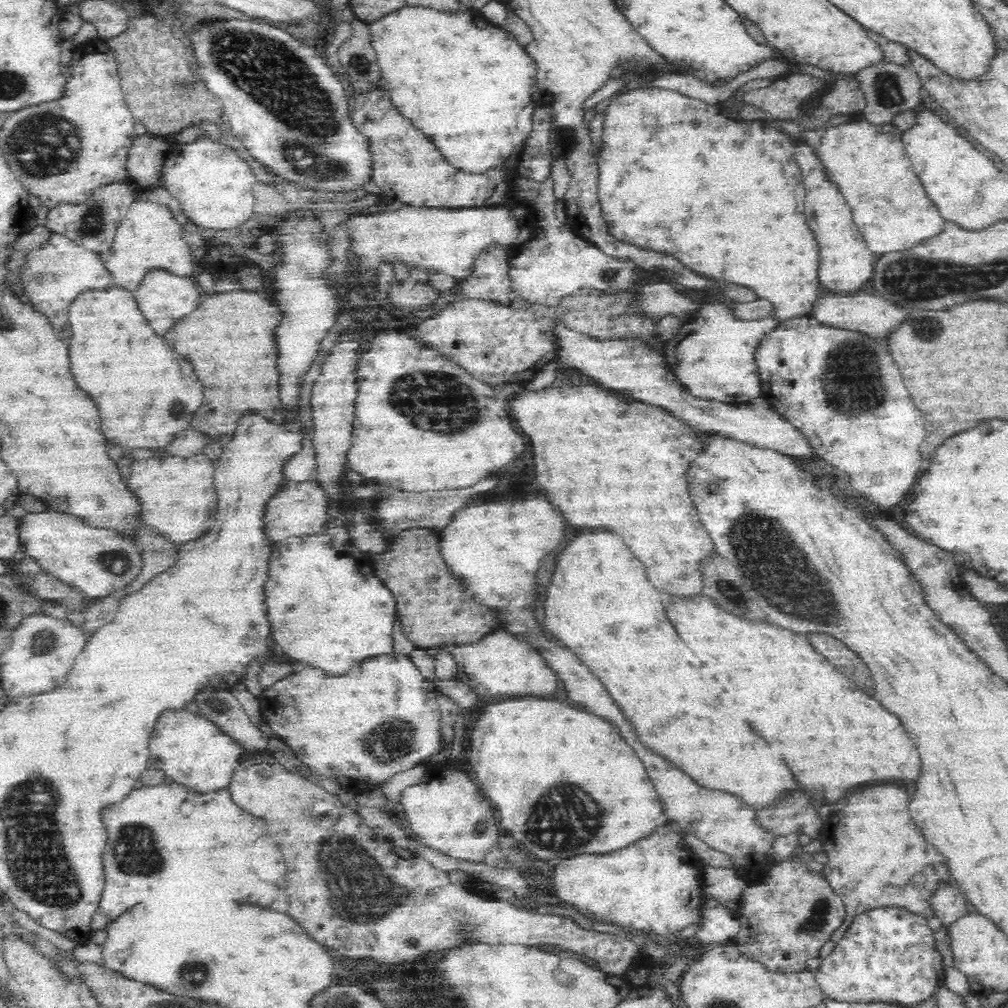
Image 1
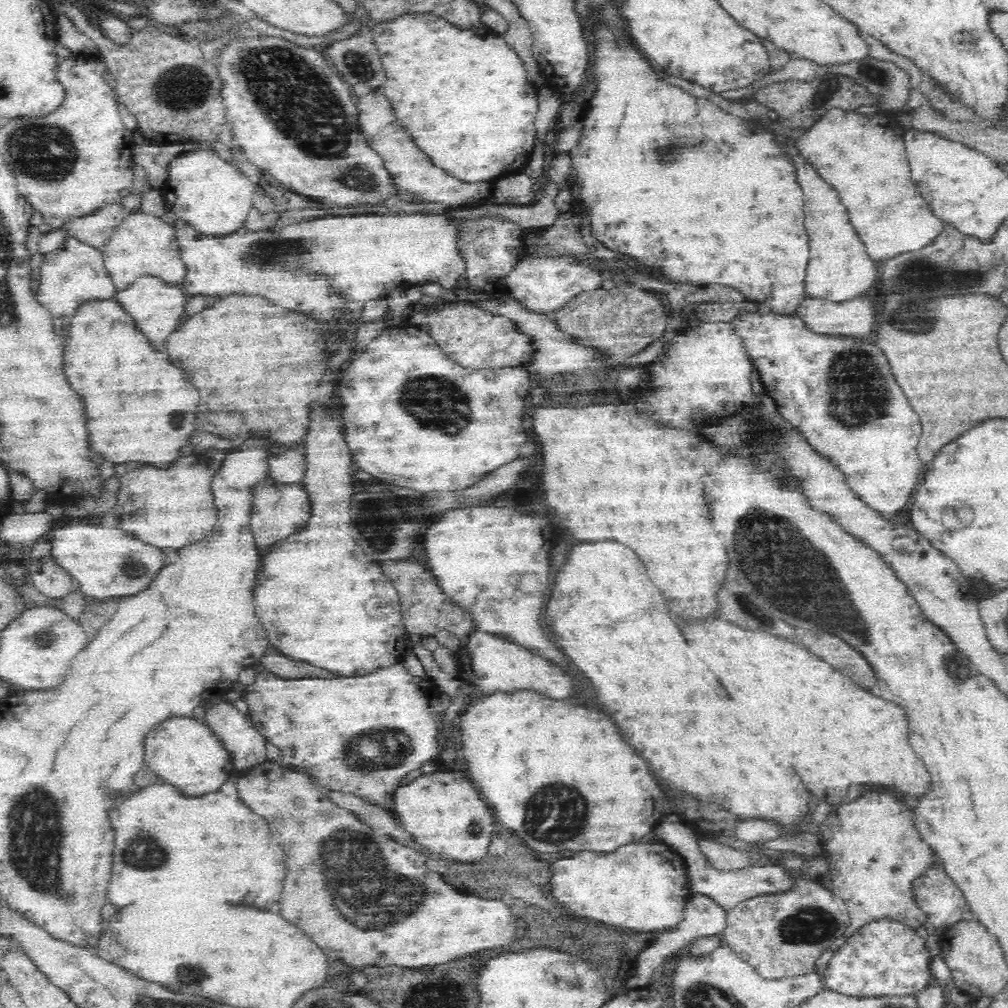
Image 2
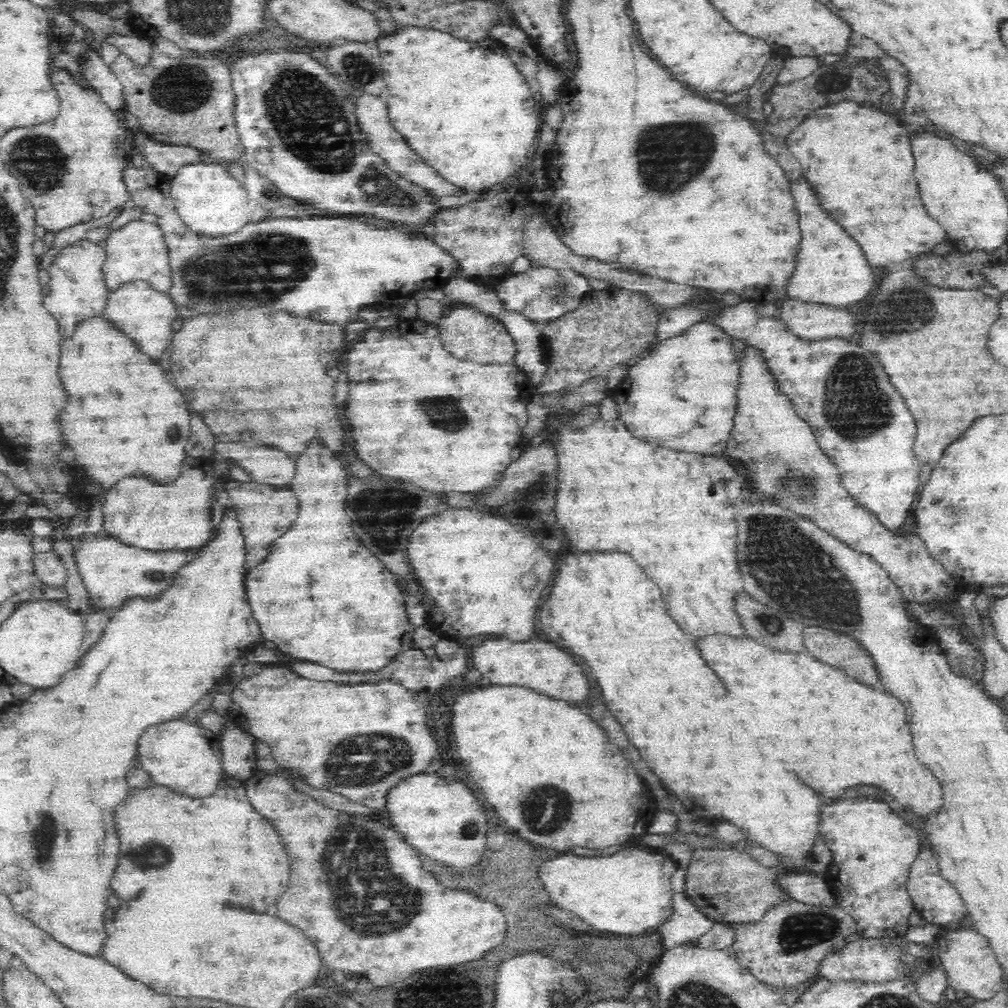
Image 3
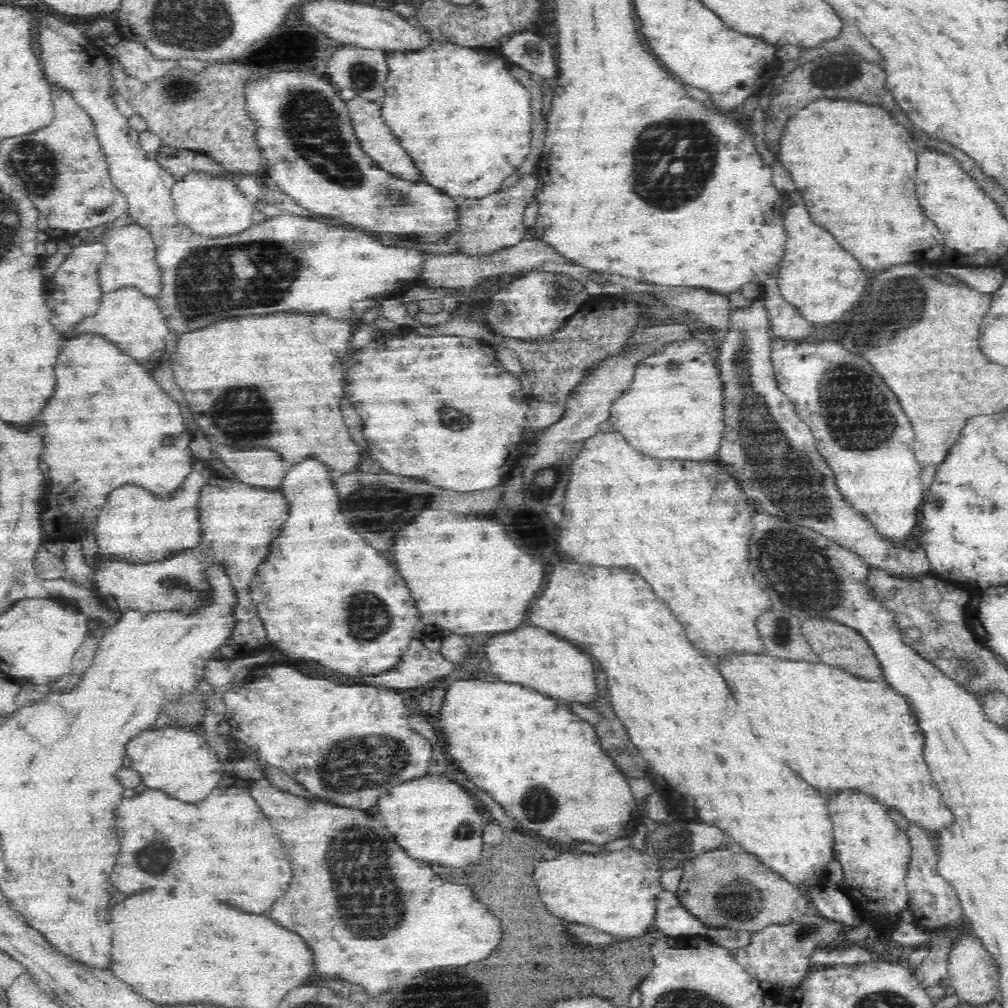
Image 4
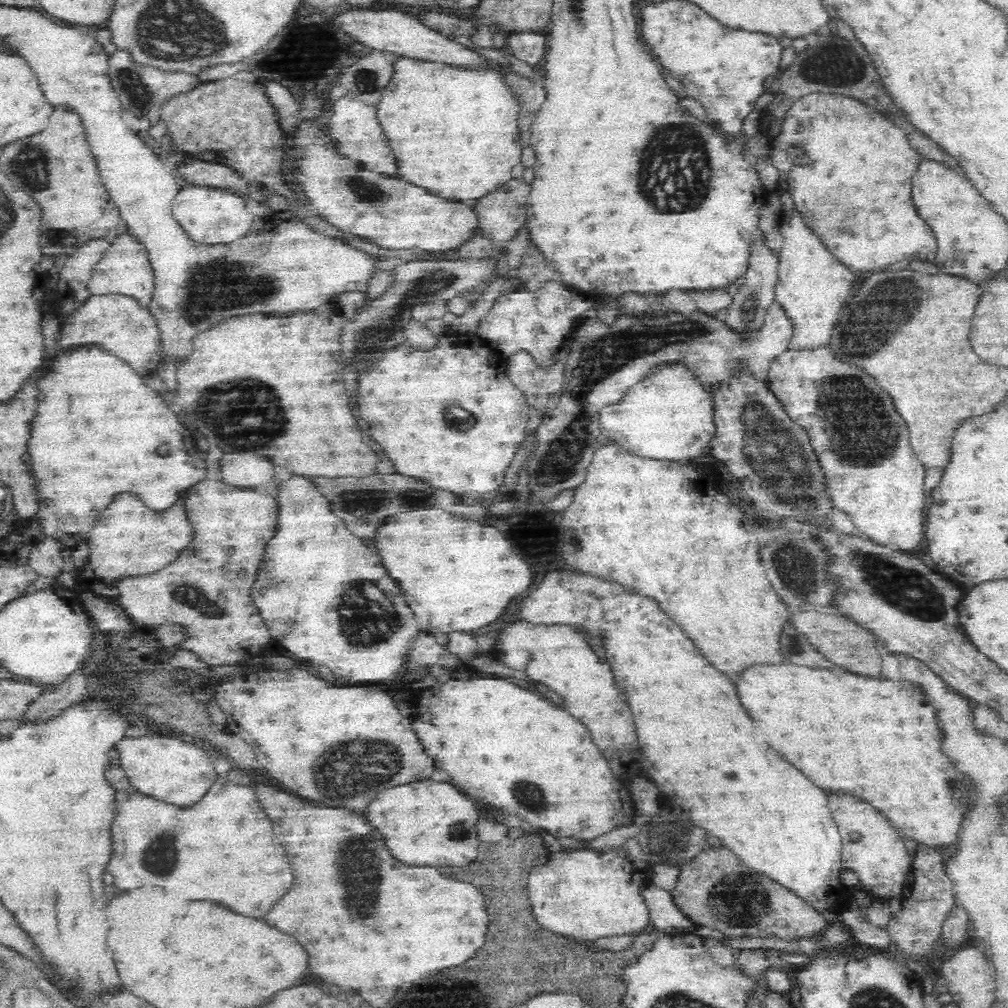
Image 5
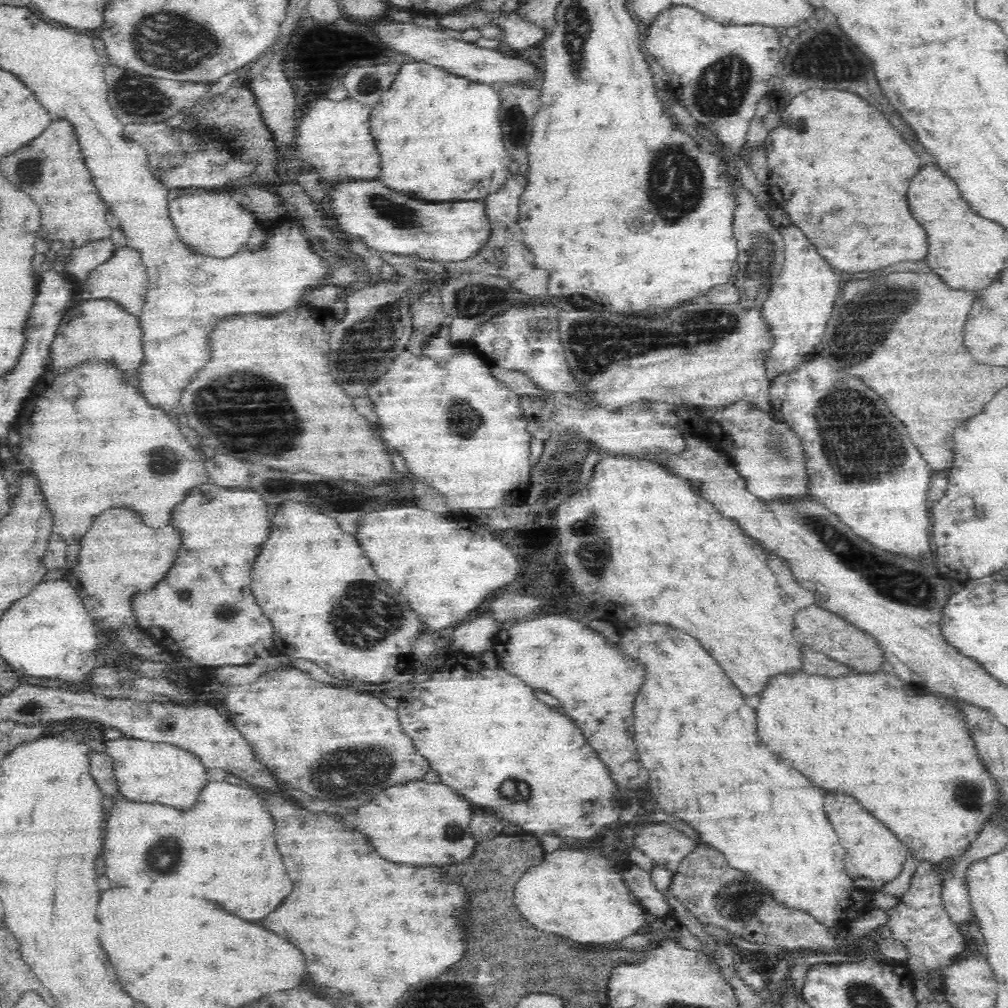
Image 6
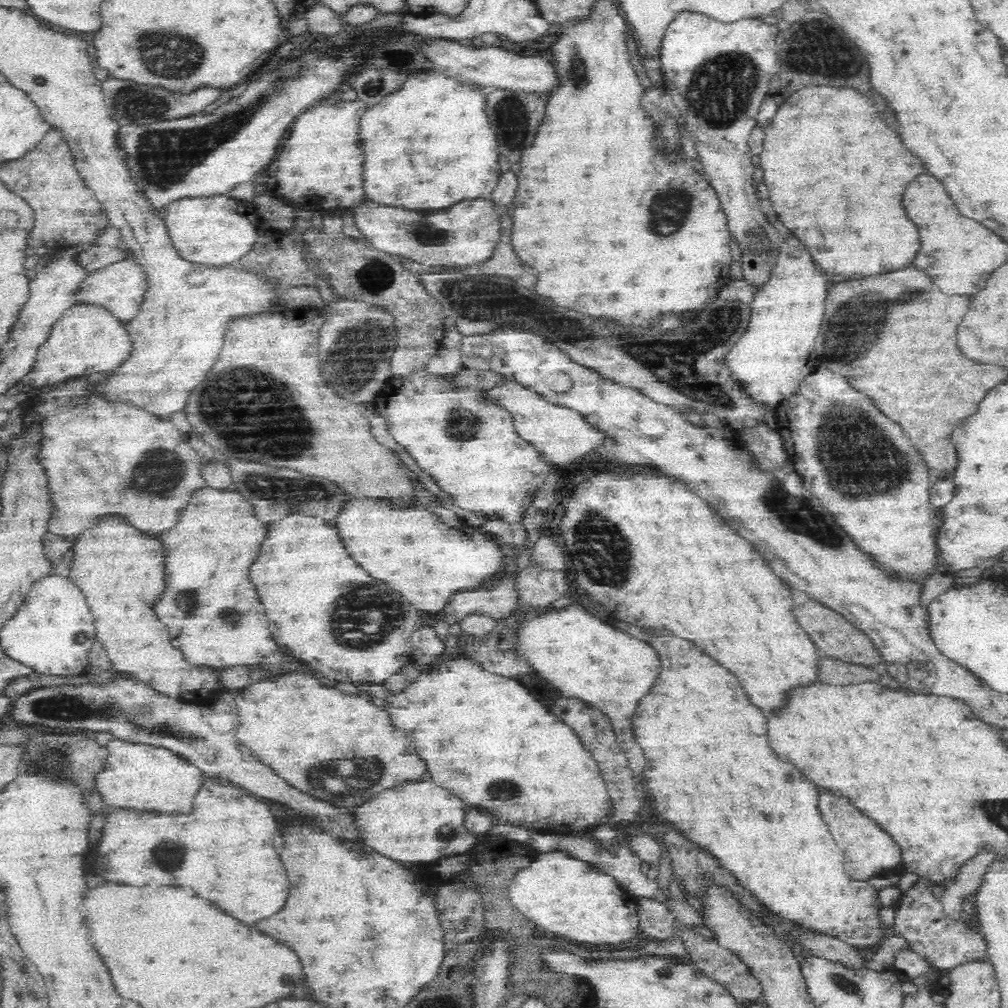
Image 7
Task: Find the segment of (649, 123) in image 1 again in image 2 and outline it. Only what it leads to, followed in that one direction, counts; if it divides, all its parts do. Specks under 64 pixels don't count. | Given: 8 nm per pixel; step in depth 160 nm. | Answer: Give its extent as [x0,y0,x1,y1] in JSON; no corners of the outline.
[570,8,808,315]

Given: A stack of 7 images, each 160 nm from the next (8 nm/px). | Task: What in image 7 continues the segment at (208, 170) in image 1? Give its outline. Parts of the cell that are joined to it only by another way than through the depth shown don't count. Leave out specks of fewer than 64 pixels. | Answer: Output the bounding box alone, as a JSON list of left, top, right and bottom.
[161,195,261,268]

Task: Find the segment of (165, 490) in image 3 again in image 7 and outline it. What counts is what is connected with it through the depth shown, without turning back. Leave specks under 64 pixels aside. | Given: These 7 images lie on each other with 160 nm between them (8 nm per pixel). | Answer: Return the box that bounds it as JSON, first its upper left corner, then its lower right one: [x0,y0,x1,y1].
[66,516,224,704]

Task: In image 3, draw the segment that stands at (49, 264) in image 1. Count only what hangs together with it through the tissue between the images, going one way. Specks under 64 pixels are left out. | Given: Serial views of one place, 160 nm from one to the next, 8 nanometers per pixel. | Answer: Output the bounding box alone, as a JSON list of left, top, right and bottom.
[44,238,109,338]

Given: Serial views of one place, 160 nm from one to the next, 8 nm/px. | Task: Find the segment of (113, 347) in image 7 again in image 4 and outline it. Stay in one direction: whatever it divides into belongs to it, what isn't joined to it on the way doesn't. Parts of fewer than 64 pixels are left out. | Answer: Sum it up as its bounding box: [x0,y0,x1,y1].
[70,288,168,370]

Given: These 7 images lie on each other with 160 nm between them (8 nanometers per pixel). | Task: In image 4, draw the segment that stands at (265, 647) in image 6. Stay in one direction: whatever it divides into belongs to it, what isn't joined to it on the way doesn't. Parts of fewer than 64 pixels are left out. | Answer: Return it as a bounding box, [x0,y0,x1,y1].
[92,478,288,660]

